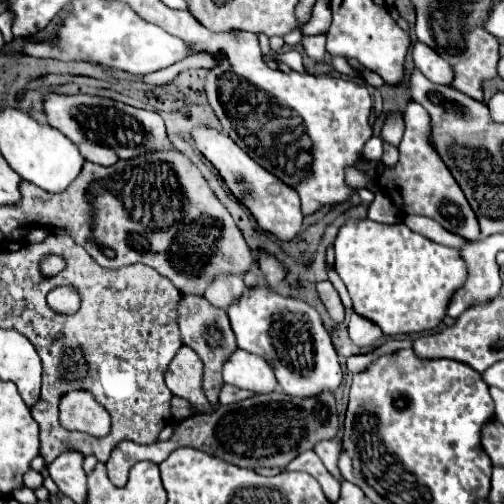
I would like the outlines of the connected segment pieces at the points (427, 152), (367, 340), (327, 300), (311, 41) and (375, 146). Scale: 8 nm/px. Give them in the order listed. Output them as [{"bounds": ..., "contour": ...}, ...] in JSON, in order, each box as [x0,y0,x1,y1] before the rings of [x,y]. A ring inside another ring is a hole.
[{"bounds":[378,102,480,242],"contour":[[[410,102],[404,114],[404,122],[406,122],[406,132],[398,146],[400,160],[396,166],[384,170],[384,174],[378,178],[378,186],[392,198],[394,204],[396,196],[400,196],[406,212],[428,216],[436,220],[440,226],[444,226],[448,232],[458,234],[468,242],[480,240],[480,226],[476,214],[472,212],[468,200],[464,198],[460,186],[456,184],[448,168],[442,164],[440,156],[436,156],[436,150],[428,142],[428,132],[430,132],[428,112],[420,108],[420,104]]]},{"bounds":[348,314,384,346],"contour":[[[352,314],[350,316],[350,324],[348,324],[348,330],[350,330],[350,338],[354,344],[358,346],[376,346],[380,342],[380,338],[384,336],[380,332],[380,328],[376,328],[376,324],[372,324],[368,318],[362,318],[358,314]]]},{"bounds":[316,282,342,314],"contour":[[[320,282],[320,284],[316,284],[316,290],[330,314],[334,314],[334,308],[342,308],[342,300],[340,300],[336,288],[332,286],[332,282]]]},{"bounds":[302,36,326,62],"contour":[[[306,36],[306,38],[302,38],[302,44],[304,44],[306,54],[310,58],[314,58],[316,62],[324,58],[324,54],[326,54],[326,48],[324,48],[326,36]]]},{"bounds":[364,136,382,160],"contour":[[[372,136],[366,144],[364,144],[364,156],[368,160],[380,160],[382,158],[382,140]]]}]

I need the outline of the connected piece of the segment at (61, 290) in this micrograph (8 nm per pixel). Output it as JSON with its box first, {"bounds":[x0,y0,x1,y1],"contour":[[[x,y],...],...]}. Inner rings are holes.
{"bounds":[46,286,80,312],"contour":[[[59,286],[51,290],[46,301],[56,312],[76,312],[76,308],[80,306],[80,298],[72,286]]]}

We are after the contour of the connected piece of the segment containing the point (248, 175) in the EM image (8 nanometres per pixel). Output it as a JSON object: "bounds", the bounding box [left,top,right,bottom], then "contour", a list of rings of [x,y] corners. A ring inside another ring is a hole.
{"bounds":[192,124,302,242],"contour":[[[200,124],[192,130],[192,138],[202,156],[218,170],[230,194],[236,196],[236,200],[250,210],[250,214],[256,220],[256,230],[272,234],[278,242],[290,242],[298,236],[302,228],[302,212],[300,198],[296,196],[296,192],[292,192],[292,188],[276,180],[276,176],[272,176],[268,170],[256,164],[246,152],[242,152],[236,146],[236,142],[226,132],[220,132],[208,124]]]}

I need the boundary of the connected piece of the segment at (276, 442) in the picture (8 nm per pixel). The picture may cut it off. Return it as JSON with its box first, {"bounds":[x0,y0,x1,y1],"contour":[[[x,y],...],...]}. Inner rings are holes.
{"bounds":[108,392,338,486],"contour":[[[270,392],[228,406],[218,406],[212,414],[200,416],[196,414],[196,418],[186,418],[180,424],[176,424],[174,434],[166,442],[140,446],[124,440],[124,444],[120,444],[108,460],[108,476],[116,486],[124,486],[128,480],[128,470],[136,462],[148,460],[160,464],[168,454],[172,454],[180,446],[202,450],[240,468],[254,468],[254,466],[284,468],[300,452],[310,450],[312,444],[320,440],[334,438],[336,432],[338,432],[338,414],[332,392],[322,392],[312,398],[296,398],[282,392]]]}

